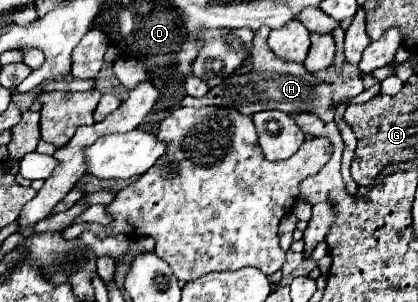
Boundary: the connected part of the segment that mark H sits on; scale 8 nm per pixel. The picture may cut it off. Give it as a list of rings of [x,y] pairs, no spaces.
[[[260,27],[260,31],[254,33],[254,43],[250,57],[232,73],[224,83],[218,87],[212,87],[204,97],[184,97],[182,105],[188,107],[204,107],[204,105],[220,105],[220,107],[234,107],[240,113],[252,115],[264,109],[278,109],[278,111],[308,111],[318,115],[322,121],[334,119],[334,107],[332,107],[332,87],[318,81],[312,73],[304,69],[300,63],[286,63],[270,51],[266,39],[270,29]]]

